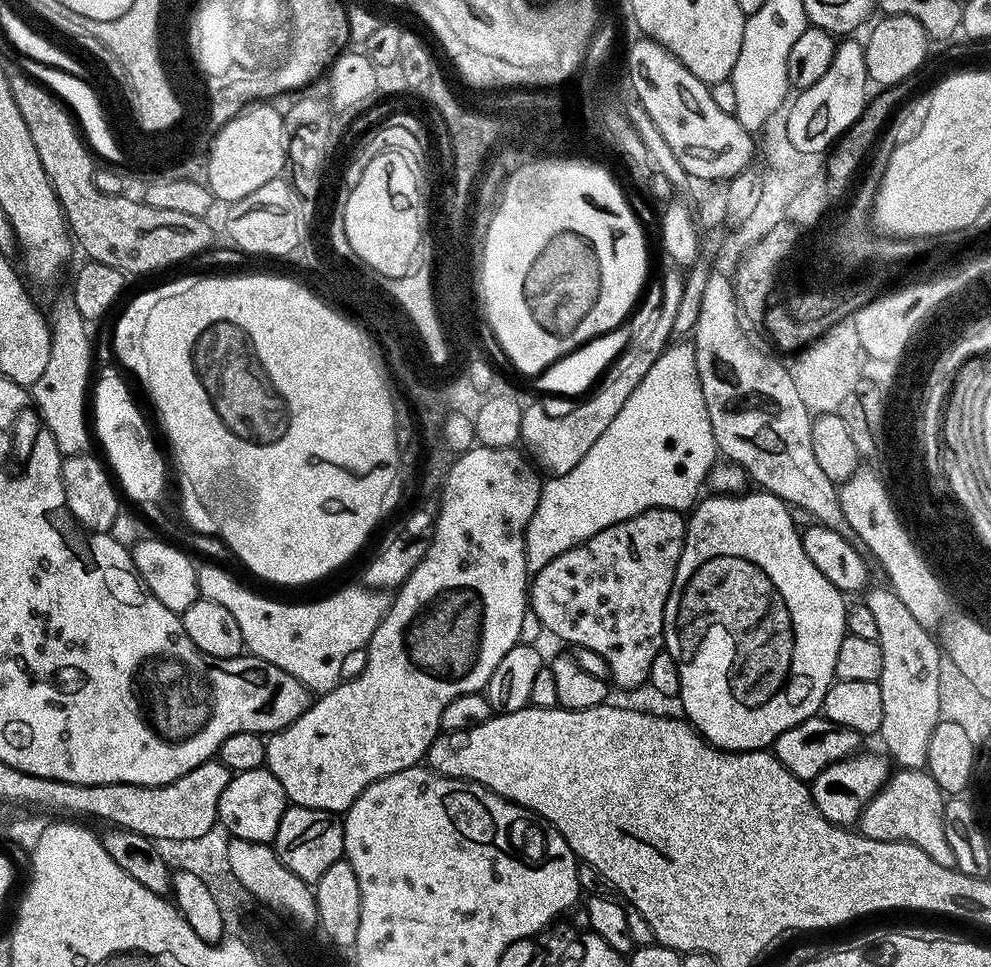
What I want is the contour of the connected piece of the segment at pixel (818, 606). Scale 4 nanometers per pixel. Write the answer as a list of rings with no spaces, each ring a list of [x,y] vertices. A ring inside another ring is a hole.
[[[744,490],[731,495],[708,494],[708,497],[705,495],[691,509],[686,520],[688,529],[684,549],[680,555],[678,570],[674,574],[670,598],[666,598],[664,615],[664,647],[674,658],[674,662],[678,662],[680,675],[678,703],[684,707],[683,715],[709,744],[715,748],[722,748],[725,752],[758,752],[771,749],[776,743],[778,734],[782,734],[782,730],[790,730],[790,726],[798,726],[798,722],[806,722],[810,717],[817,715],[824,707],[828,687],[834,683],[838,646],[842,646],[842,638],[846,634],[845,593],[835,588],[826,578],[826,574],[822,574],[822,570],[818,570],[818,566],[814,566],[814,562],[806,558],[806,550],[800,541],[802,532],[799,527],[796,529],[796,524],[792,521],[789,505],[774,493],[754,491],[756,492]]]

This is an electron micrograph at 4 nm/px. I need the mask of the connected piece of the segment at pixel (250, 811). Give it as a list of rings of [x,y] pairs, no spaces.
[[[264,766],[235,773],[216,803],[219,823],[224,824],[229,837],[266,845],[275,841],[278,822],[282,822],[282,814],[288,807],[290,801],[282,782]]]

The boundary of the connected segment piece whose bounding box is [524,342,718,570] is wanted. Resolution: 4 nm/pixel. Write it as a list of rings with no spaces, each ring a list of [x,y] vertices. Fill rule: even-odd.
[[[692,342],[669,343],[658,360],[654,362],[654,366],[650,367],[650,372],[642,378],[642,382],[639,382],[637,389],[630,394],[630,398],[626,399],[626,404],[622,406],[622,410],[619,410],[618,414],[614,415],[614,420],[610,422],[610,426],[594,442],[594,446],[587,450],[586,456],[569,473],[553,476],[541,487],[540,501],[534,510],[534,518],[530,518],[528,529],[524,535],[524,549],[526,550],[529,569],[535,570],[546,566],[546,562],[554,562],[554,558],[558,558],[558,554],[562,554],[566,550],[586,542],[594,534],[606,530],[606,526],[614,526],[626,518],[634,518],[651,508],[691,509],[694,501],[701,495],[700,487],[705,487],[708,475],[717,463],[717,460],[718,451],[714,440],[714,431],[711,429],[710,416],[707,413],[702,386],[699,384],[698,366],[695,365],[695,346]]]

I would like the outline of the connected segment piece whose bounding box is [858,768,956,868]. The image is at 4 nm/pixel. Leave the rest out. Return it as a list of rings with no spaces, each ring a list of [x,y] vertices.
[[[900,768],[893,771],[884,781],[883,788],[874,794],[874,798],[860,811],[858,831],[860,835],[878,842],[898,842],[904,840],[908,844],[918,846],[938,862],[938,866],[955,868],[954,853],[946,840],[946,830],[943,829],[943,810],[946,793],[934,782],[934,778],[924,768]]]

